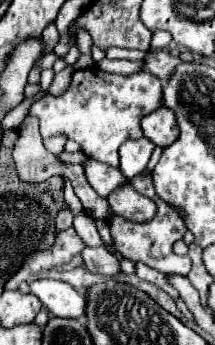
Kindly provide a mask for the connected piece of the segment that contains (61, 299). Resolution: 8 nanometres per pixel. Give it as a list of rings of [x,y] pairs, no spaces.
[[[35,280],[31,284],[31,294],[35,294],[49,314],[61,318],[81,318],[85,316],[87,300],[73,286],[61,280]]]

